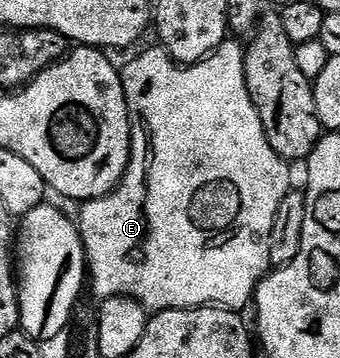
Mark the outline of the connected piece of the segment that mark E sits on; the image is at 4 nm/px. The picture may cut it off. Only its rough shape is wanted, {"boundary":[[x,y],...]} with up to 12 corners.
{"boundary":[[228,38],[122,65],[89,292],[242,313],[291,168]]}

